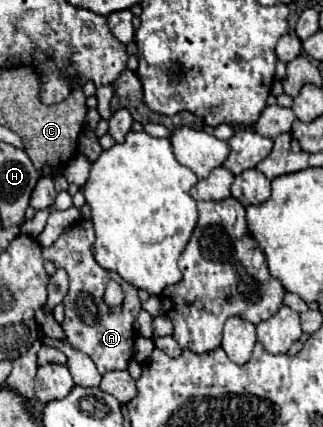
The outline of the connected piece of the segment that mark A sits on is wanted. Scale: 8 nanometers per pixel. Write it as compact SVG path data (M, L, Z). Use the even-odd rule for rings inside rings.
M81 219L69 231L65 231L51 247L43 249L43 257L53 261L55 267L61 267L69 275L69 293L63 299L65 305L65 319L61 323L63 331L67 333L67 341L87 353L93 363L97 365L99 373L107 373L113 369L127 369L133 357L133 343L135 343L135 321L141 313L141 301L137 289L123 281L117 273L103 269L93 257L93 241L95 231L91 219ZM109 281L117 281L125 293L125 299L117 307L109 307L103 299L105 287Z

